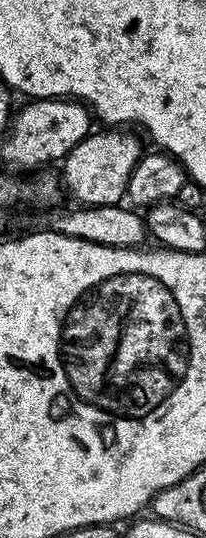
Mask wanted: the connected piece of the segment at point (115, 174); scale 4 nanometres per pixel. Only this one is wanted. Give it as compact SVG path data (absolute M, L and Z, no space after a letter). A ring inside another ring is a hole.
M108 127L105 133L93 131L82 143L78 143L68 152L62 162L62 185L72 192L73 202L86 205L118 205L125 200L128 192L128 180L136 164L140 162L142 148L135 132L121 131ZM124 132L124 133L120 133Z

